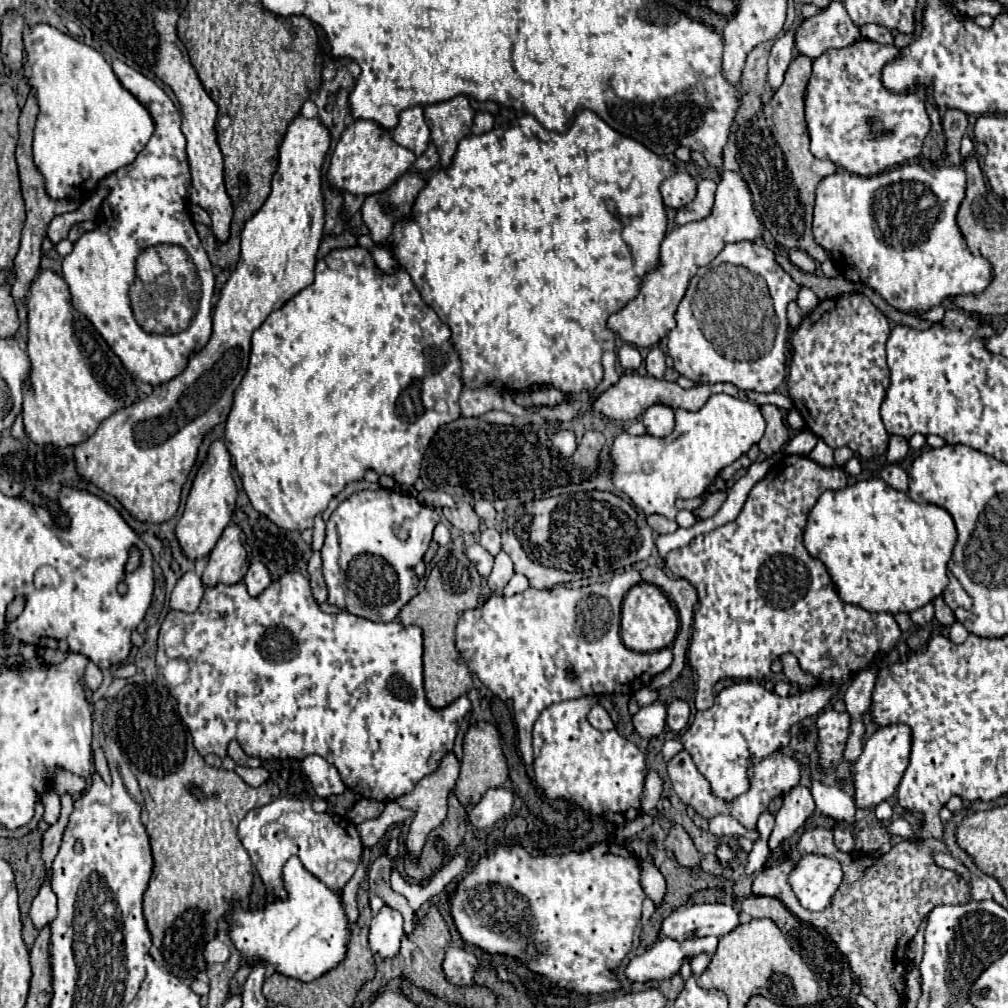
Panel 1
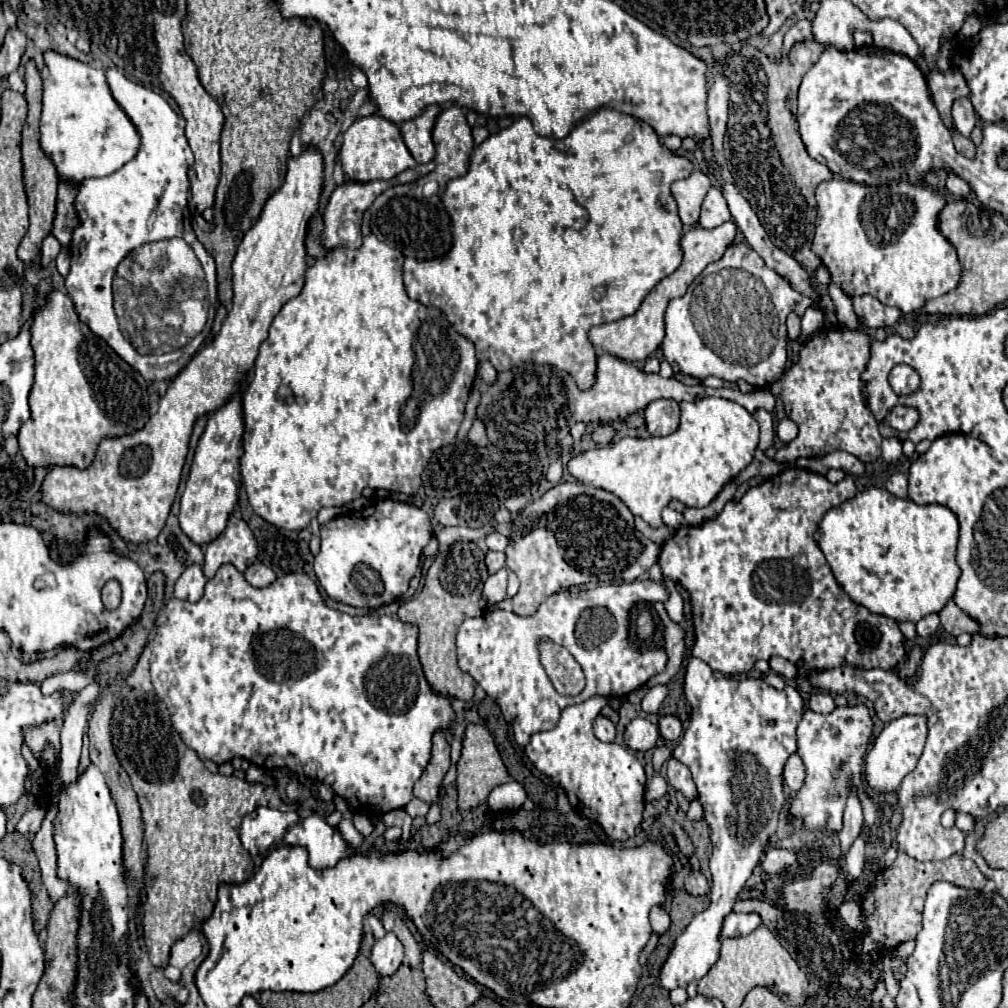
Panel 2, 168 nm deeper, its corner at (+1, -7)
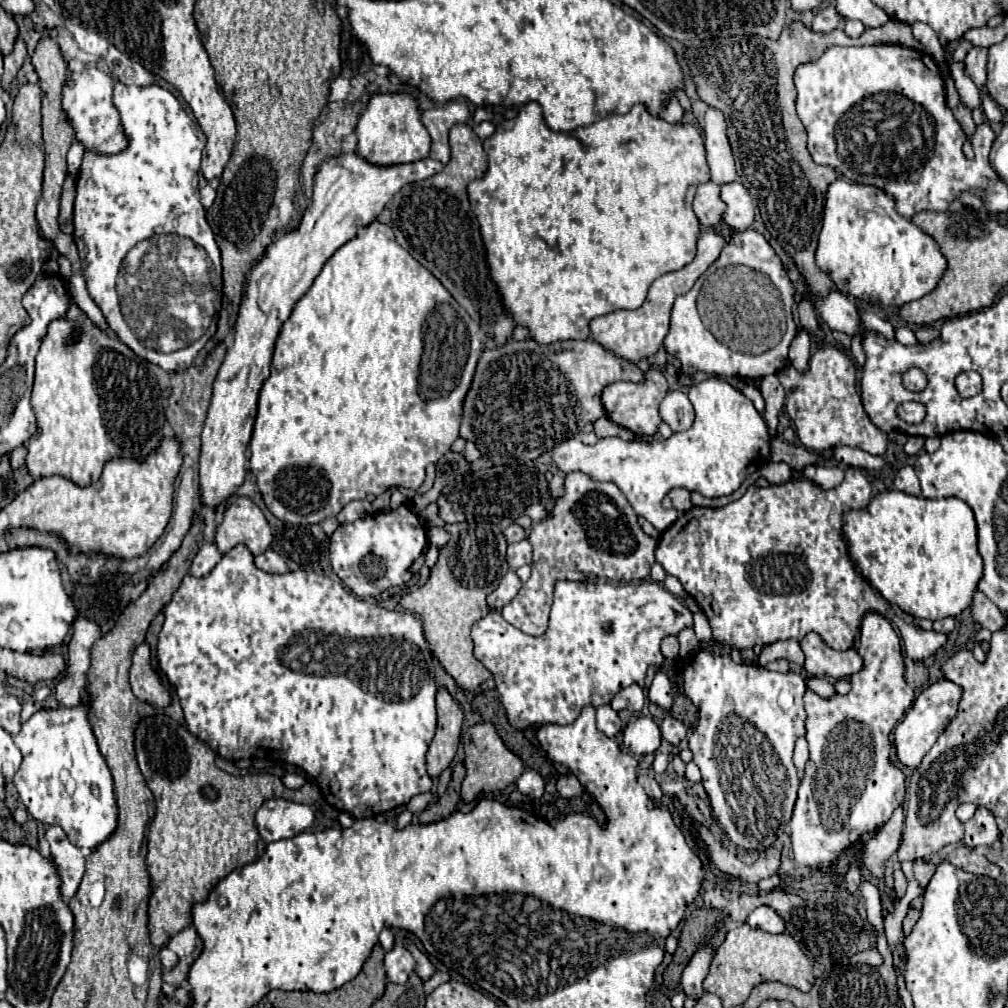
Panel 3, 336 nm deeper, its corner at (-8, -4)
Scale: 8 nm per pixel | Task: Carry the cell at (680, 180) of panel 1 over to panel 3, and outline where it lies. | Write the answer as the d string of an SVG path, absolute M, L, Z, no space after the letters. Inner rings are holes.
M705 182L697 188L693 200L693 212L701 222L701 228L715 228L721 224L721 214L725 210L723 200L719 198L719 184Z

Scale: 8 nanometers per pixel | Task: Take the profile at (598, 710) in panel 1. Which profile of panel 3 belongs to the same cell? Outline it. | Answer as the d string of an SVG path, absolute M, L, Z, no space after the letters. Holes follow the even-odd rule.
M599 706L599 708L597 708L597 728L599 728L605 736L613 738L613 736L623 728L623 722L619 720L617 712L615 712L611 706Z

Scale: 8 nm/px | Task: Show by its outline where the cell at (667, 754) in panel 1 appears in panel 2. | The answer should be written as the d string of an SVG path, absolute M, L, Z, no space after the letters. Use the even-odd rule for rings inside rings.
M656 747L654 749L654 755L652 755L652 763L654 763L654 769L658 771L660 767L662 767L662 763L666 761L666 759L670 759L672 757L672 749L670 747Z

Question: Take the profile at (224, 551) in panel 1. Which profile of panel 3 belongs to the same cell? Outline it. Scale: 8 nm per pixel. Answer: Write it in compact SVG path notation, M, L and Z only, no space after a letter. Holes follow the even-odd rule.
M235 498L215 534L215 546L225 556L237 544L251 550L253 556L263 554L273 540L271 528L263 512L249 498Z

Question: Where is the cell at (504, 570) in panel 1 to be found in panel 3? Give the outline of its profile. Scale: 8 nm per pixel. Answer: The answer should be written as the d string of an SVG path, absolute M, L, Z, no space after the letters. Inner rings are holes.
M509 570L509 572L503 576L501 584L487 596L489 608L499 610L501 606L505 606L507 602L511 602L511 600L517 596L519 588L521 588L521 580L517 578L517 574L515 574L513 570Z

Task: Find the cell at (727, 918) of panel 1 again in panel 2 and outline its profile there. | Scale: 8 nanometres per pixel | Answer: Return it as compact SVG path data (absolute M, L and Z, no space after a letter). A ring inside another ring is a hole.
M730 913L724 921L722 927L722 935L720 939L726 937L740 937L740 935L748 935L754 929L758 929L762 925L762 919L758 913Z

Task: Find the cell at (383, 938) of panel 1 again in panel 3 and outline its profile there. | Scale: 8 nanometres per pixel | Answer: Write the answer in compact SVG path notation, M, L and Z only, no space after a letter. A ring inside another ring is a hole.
M395 942L395 946L385 952L385 970L387 978L395 984L403 984L415 968L415 958L403 946L403 942Z

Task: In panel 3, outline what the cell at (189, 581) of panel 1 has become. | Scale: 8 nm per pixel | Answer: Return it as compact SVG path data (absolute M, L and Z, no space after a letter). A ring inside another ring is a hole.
M201 544L197 556L193 558L193 564L191 564L189 574L195 576L195 578L209 576L219 560L221 560L221 554L219 554L219 550L217 550L215 544Z

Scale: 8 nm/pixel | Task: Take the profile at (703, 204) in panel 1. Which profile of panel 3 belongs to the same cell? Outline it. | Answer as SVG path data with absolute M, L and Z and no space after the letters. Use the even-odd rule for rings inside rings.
M731 182L721 186L721 200L727 204L723 212L723 222L733 230L747 230L753 222L753 198L741 182Z

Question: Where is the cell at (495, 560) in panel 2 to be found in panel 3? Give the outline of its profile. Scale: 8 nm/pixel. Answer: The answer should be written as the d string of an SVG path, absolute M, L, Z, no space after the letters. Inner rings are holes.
M527 540L507 546L507 564L511 570L517 570L523 564L531 564L531 544Z

